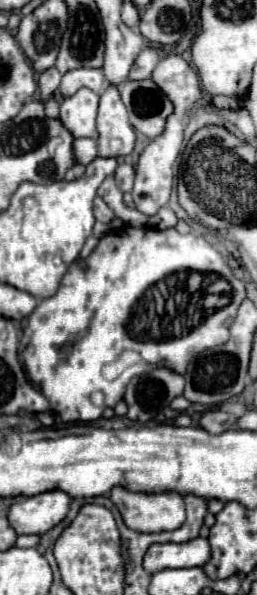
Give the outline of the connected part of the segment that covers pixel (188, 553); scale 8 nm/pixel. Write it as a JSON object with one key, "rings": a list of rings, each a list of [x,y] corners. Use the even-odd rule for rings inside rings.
{"rings":[[[195,538],[185,544],[153,544],[143,558],[143,568],[149,574],[165,568],[199,568],[209,558],[211,546],[205,538]]]}

